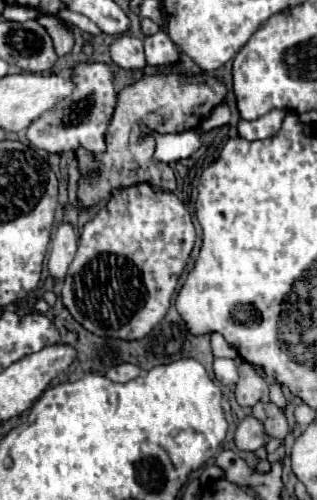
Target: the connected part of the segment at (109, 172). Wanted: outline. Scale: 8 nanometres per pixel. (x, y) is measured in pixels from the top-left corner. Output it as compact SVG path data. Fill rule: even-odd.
M149 74L137 80L135 84L123 88L117 96L117 108L111 118L111 124L105 134L107 150L99 156L99 166L103 172L91 172L91 152L83 148L77 150L79 168L83 172L83 180L79 182L79 200L83 206L91 206L103 198L107 198L113 190L129 188L141 182L147 182L147 168L155 166L155 138L143 136L141 126L147 126L155 134L179 134L185 130L197 128L215 106L219 106L227 96L227 88L221 78L211 76L211 86L201 78L189 78L185 74ZM163 116L169 116L169 122L163 124Z

